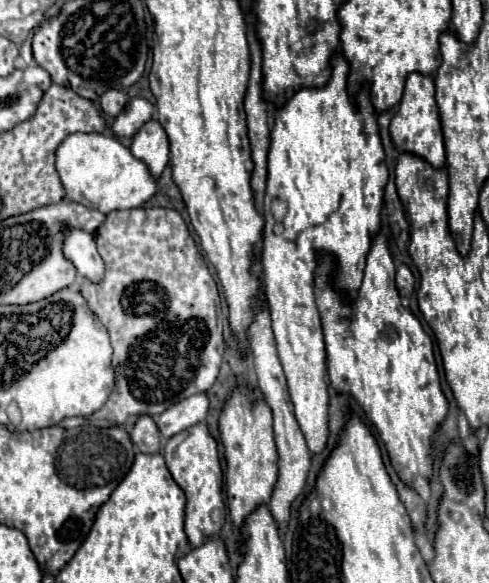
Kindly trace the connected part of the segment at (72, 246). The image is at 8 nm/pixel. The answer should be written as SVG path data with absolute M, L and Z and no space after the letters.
M66 228L64 230L64 244L62 244L64 258L74 264L80 276L98 282L104 274L104 262L96 250L96 242L92 234L86 234L84 230Z

